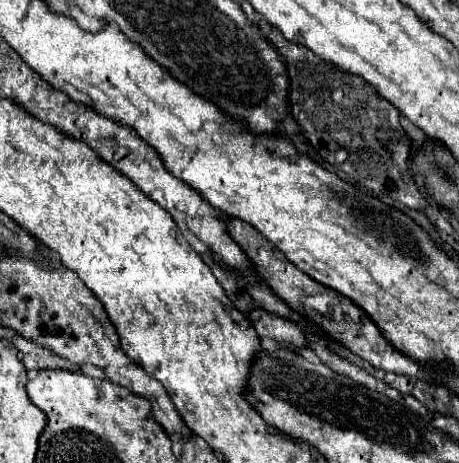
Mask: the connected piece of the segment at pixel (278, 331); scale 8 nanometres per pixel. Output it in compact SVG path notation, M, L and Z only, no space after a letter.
M255 309L249 315L249 319L253 321L253 327L259 333L259 337L271 337L275 341L287 341L297 347L305 347L303 331L297 325L293 325L289 319L283 319L265 309Z

